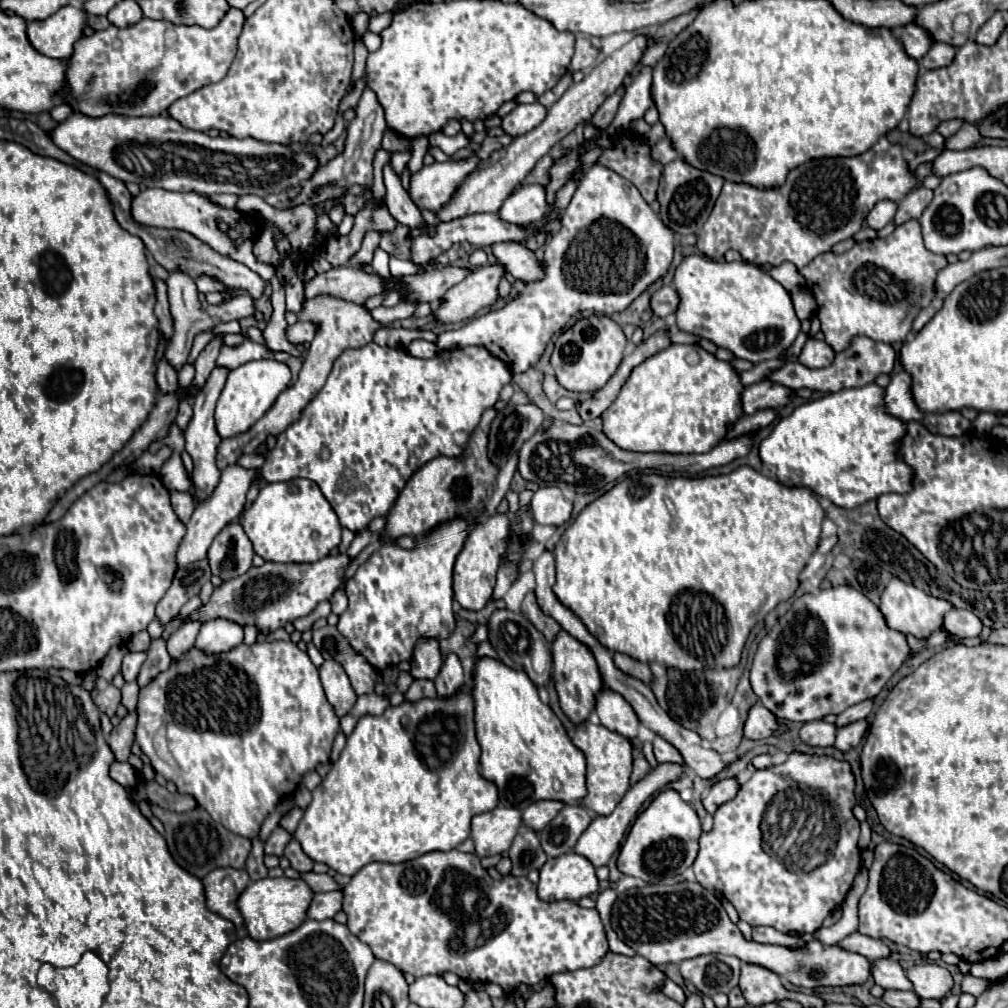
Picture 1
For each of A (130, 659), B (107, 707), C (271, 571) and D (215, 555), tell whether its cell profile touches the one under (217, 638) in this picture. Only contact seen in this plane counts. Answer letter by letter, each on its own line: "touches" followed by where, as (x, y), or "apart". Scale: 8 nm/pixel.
A: apart
B: apart
C: touches (224, 619)
D: apart

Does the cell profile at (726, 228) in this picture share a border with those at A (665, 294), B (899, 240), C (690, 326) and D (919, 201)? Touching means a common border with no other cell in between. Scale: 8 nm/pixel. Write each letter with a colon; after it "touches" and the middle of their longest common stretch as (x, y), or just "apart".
A: apart
B: touches (814, 258)
C: touches (708, 257)
D: touches (908, 193)

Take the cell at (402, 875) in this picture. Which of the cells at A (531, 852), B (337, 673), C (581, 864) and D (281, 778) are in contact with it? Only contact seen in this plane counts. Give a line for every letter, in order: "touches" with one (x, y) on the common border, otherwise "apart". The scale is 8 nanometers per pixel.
A: touches (518, 876)
B: apart
C: touches (551, 900)
D: apart

